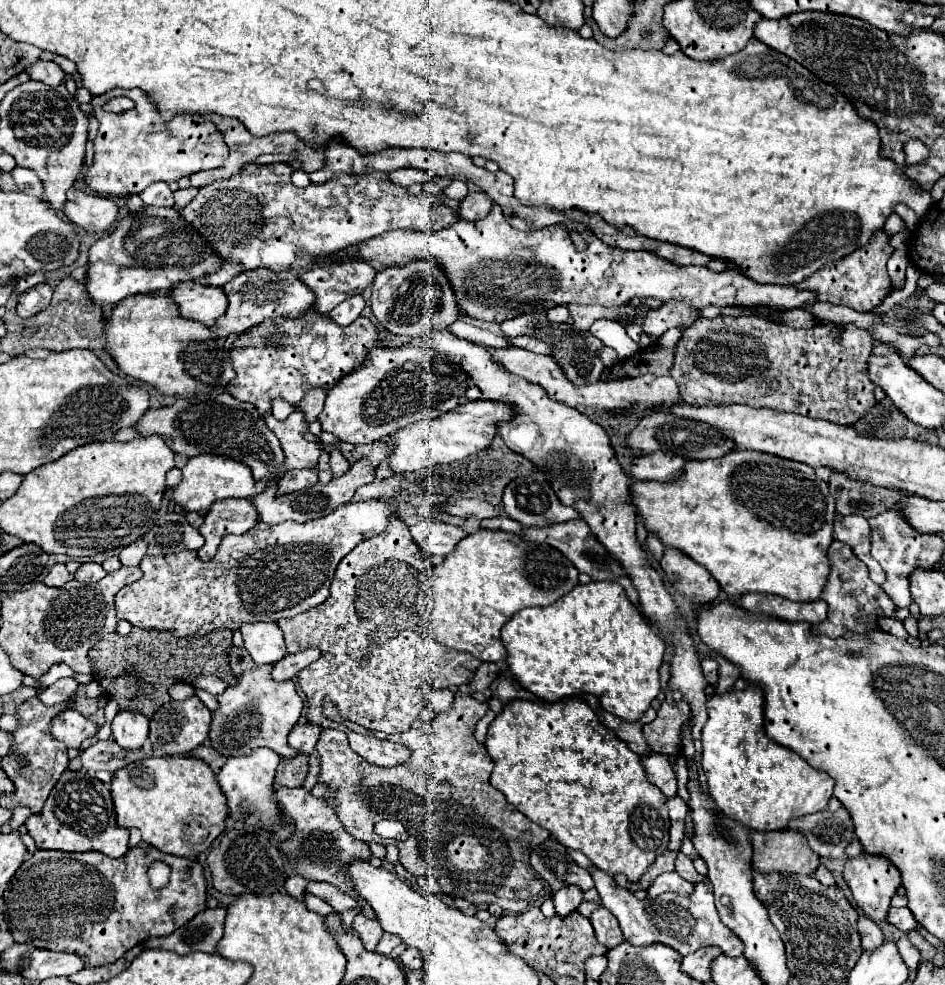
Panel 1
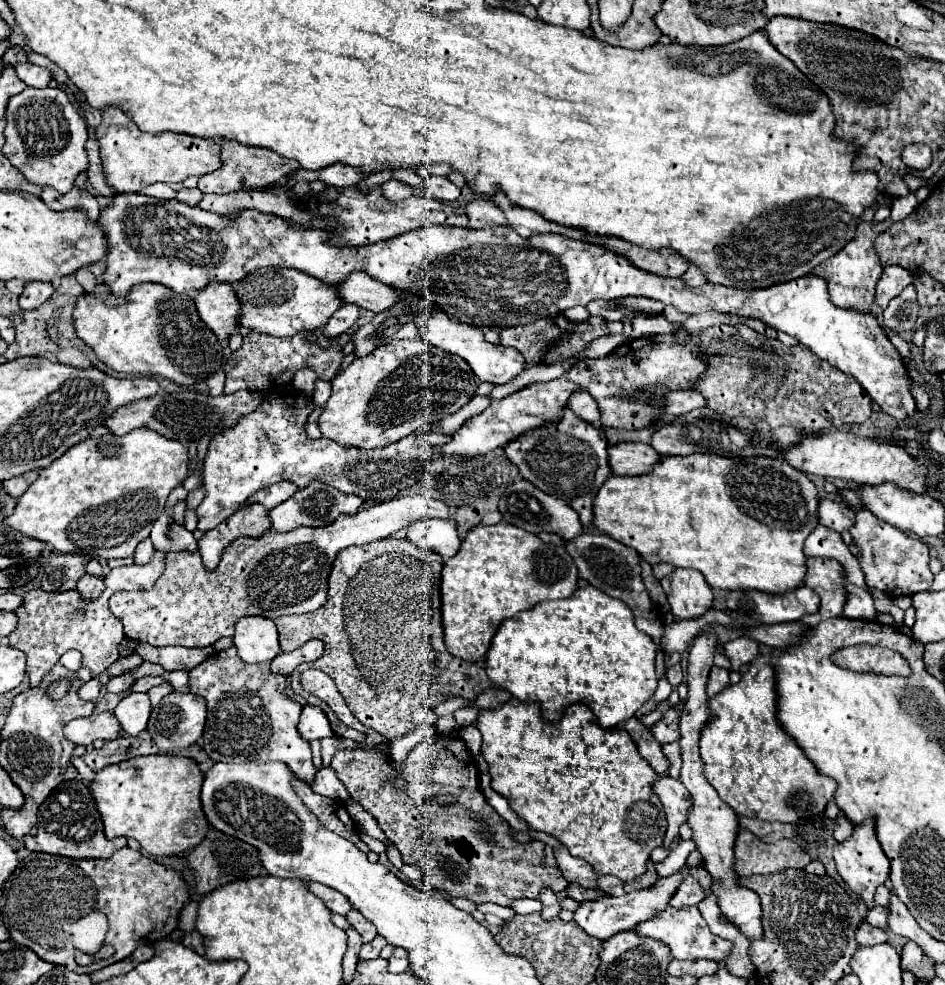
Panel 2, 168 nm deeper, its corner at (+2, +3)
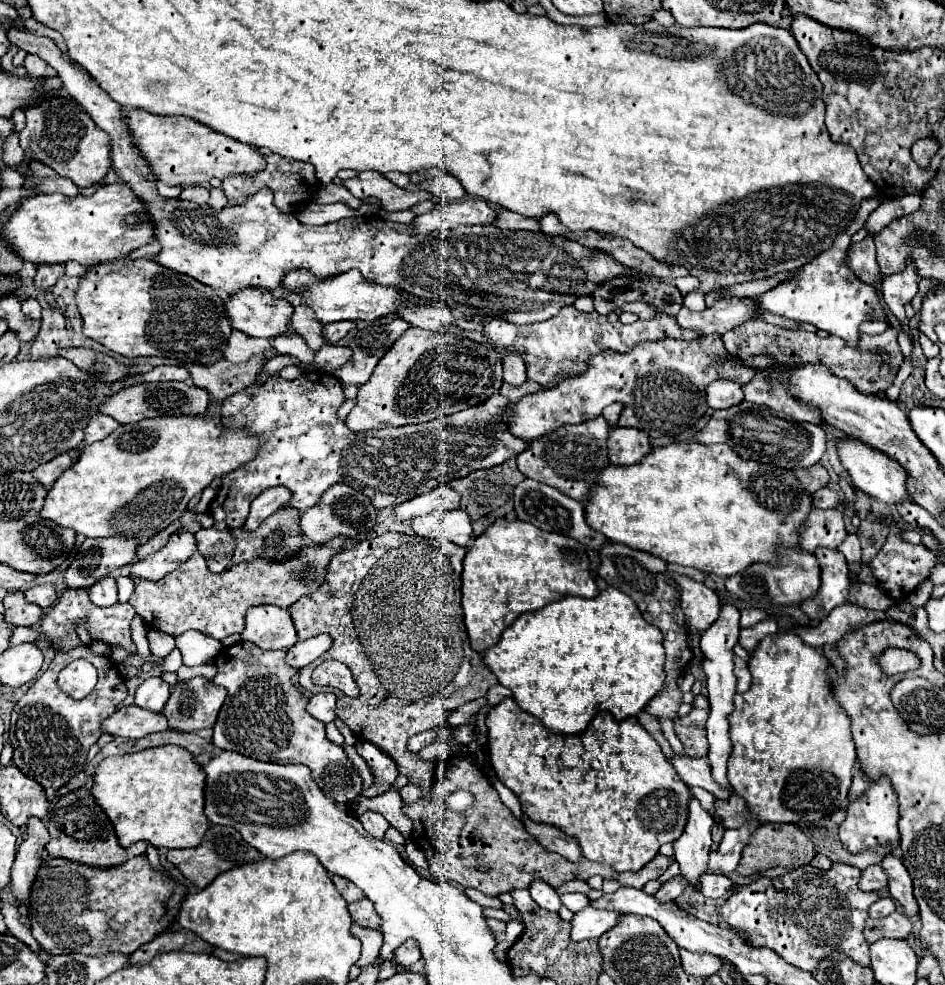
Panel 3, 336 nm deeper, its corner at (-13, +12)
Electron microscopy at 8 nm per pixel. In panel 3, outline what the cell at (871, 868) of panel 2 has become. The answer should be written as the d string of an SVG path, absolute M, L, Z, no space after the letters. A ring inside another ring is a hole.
M883 776L883 780L871 782L871 786L859 798L849 800L845 812L847 816L839 826L839 838L843 842L843 848L849 850L851 854L857 854L865 848L873 848L885 842L899 842L899 830L897 830L899 802L891 786L891 780L887 776Z

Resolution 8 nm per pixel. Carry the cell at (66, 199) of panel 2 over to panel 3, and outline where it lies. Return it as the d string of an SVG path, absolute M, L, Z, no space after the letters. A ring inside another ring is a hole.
M29 160L27 166L33 172L31 176L25 178L25 188L27 190L37 190L39 194L61 192L61 194L65 194L69 198L73 198L73 196L79 194L79 188L75 188L75 184L71 184L71 180L61 178L53 168L45 166L43 162Z

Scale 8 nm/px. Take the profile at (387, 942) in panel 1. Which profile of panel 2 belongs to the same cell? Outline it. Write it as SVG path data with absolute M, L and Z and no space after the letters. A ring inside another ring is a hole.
M376 935L374 941L362 945L362 951L358 953L358 959L376 959L380 955L380 951L382 951L384 945L386 945L386 939L380 937L380 935Z

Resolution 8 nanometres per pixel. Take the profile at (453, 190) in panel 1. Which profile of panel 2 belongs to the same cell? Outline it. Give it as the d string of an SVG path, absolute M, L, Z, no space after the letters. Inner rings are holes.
M448 177L426 179L424 193L432 199L442 199L442 201L456 201L460 197L460 189Z

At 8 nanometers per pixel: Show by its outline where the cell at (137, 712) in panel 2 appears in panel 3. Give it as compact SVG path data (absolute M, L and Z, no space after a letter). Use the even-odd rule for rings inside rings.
M159 676L147 678L135 692L135 706L147 708L151 712L161 712L169 694L171 694L171 686L163 678Z

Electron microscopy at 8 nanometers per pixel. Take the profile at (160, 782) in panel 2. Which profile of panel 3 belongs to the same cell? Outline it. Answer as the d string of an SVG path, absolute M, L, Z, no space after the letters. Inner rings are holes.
M155 746L135 754L123 754L103 760L95 768L91 796L111 820L121 848L129 848L139 840L145 840L155 848L193 848L203 840L209 828L209 820L203 816L203 788L203 770L199 764L195 764L191 752L179 746Z

